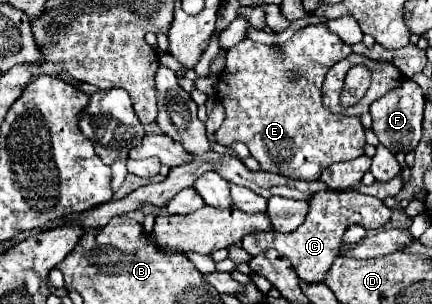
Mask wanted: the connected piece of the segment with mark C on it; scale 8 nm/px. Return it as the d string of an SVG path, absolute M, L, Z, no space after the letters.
M318 191L316 197L310 199L308 215L304 223L288 233L282 235L278 231L262 231L260 235L246 235L242 239L242 249L250 255L260 255L268 249L276 249L288 257L304 283L322 283L328 267L332 267L334 259L340 255L342 235L350 225L362 225L364 229L378 229L390 221L390 209L372 195L362 195L358 191Z

